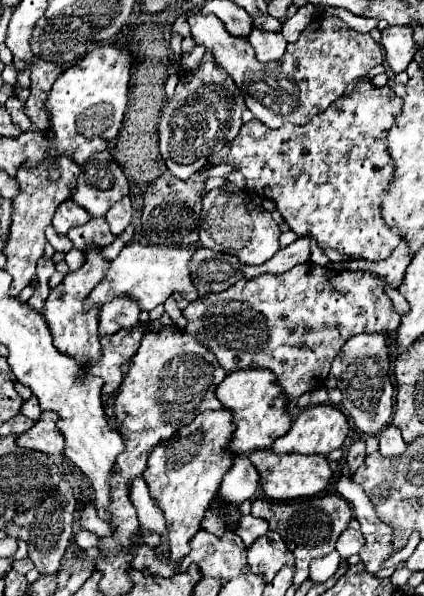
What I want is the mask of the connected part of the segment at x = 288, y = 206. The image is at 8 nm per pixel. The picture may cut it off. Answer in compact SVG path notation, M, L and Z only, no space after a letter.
M360 79L352 93L338 97L324 113L302 127L284 123L280 129L270 129L258 119L244 123L240 133L226 143L220 153L212 155L208 163L228 163L242 171L246 191L250 195L272 199L282 219L298 237L316 239L320 249L332 247L346 255L362 255L362 259L368 261L382 261L400 243L398 233L382 219L382 193L386 193L394 181L394 161L384 147L386 131L392 127L400 111L402 99L396 97L388 85L376 87L368 79Z

